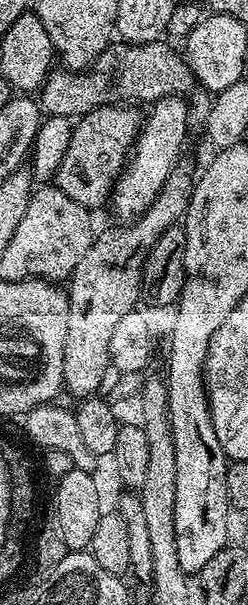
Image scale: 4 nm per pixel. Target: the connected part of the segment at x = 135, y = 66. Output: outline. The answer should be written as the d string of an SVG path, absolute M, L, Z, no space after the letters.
M122 40L110 43L94 66L85 71L52 69L40 86L37 100L46 115L79 118L89 111L108 105L150 104L167 95L187 96L196 84L191 67L182 56L164 41L133 45Z

